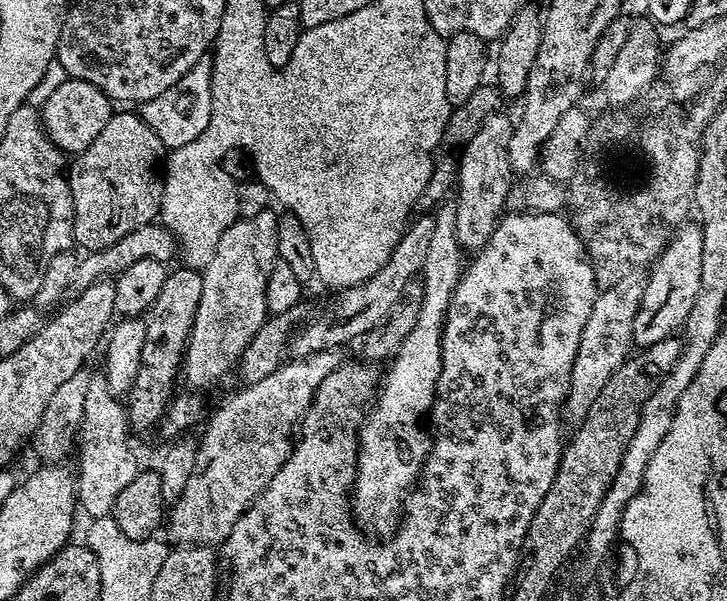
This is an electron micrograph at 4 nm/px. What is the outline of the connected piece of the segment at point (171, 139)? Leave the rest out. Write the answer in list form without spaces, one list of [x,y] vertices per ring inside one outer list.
[[[205,58],[199,60],[170,90],[158,94],[158,98],[150,98],[139,105],[138,114],[158,134],[158,138],[164,144],[165,149],[173,150],[186,146],[198,138],[210,123],[210,110],[212,109],[212,62]]]

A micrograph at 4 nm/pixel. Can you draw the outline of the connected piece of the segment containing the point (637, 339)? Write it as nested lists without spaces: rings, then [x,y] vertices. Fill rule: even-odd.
[[[685,222],[672,233],[647,273],[642,302],[634,318],[633,345],[646,349],[654,342],[679,333],[690,314],[690,306],[694,306],[694,298],[698,298],[701,278],[702,230],[699,223]]]

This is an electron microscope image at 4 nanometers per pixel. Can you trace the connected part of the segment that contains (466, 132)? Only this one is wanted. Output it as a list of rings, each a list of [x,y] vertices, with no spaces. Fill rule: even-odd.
[[[484,82],[470,94],[464,104],[451,109],[448,115],[446,129],[442,132],[442,138],[432,160],[430,177],[427,178],[426,184],[418,196],[418,202],[414,209],[417,215],[431,213],[449,197],[449,194],[455,189],[456,173],[459,172],[459,156],[463,148],[468,144],[470,138],[478,132],[479,127],[482,126],[482,122],[488,116],[503,111],[502,106],[504,103],[506,103],[506,98],[499,85],[492,82]]]

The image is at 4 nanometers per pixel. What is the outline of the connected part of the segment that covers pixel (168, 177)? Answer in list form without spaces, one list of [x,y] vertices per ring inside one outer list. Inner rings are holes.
[[[222,159],[212,160],[208,168],[204,164],[196,164],[196,168],[172,168],[172,172],[166,168],[162,172],[162,191],[160,193],[160,215],[164,227],[172,232],[176,240],[178,256],[187,267],[197,270],[203,270],[214,258],[214,250],[218,246],[218,238],[232,223],[237,220],[236,210],[236,184],[227,176],[222,166]]]

